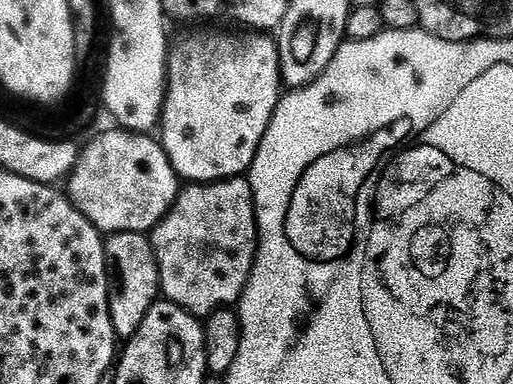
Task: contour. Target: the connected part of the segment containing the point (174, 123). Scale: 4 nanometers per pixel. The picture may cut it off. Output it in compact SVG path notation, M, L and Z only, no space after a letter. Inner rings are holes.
M248 31L243 35L245 37L235 37L232 33L192 33L185 41L171 46L168 89L164 93L164 113L160 116L158 137L177 177L185 182L227 181L229 177L247 174L280 102L279 44L260 31Z

